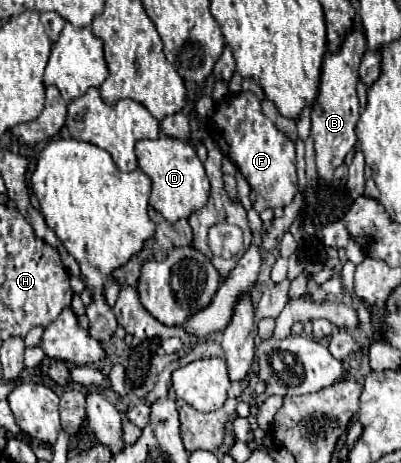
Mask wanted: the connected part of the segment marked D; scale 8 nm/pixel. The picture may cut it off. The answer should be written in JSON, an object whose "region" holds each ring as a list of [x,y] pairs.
{"region":[[[160,135],[158,139],[142,139],[136,143],[138,167],[152,179],[150,207],[154,207],[170,223],[188,219],[194,211],[204,207],[210,195],[210,183],[204,173],[204,165],[196,155],[196,149],[180,139]]]}

